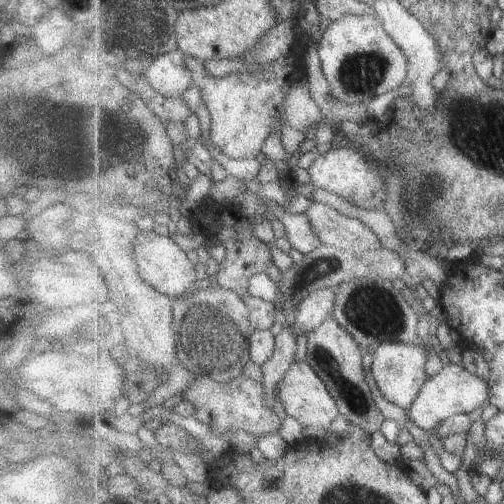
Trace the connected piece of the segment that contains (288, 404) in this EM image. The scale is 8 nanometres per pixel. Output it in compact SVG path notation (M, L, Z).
M306 359L294 361L278 386L276 395L281 400L287 416L296 418L304 426L311 425L317 429L327 430L331 426L331 422L340 414L336 400L329 392L328 385L324 380L321 380L321 377Z

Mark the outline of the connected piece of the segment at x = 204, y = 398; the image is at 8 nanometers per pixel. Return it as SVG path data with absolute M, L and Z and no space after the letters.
M242 374L228 383L217 382L209 375L196 376L181 396L183 401L195 406L193 417L203 424L209 424L221 435L245 431L259 436L281 430L282 420L267 404L264 383L245 378Z

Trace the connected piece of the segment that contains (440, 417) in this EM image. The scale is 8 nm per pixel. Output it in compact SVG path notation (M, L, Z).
M446 362L437 374L429 377L427 383L421 388L412 406L407 408L407 421L415 426L424 429L426 432L433 432L434 428L450 416L474 412L480 407L489 403L491 396L490 383L485 382L481 376L469 372L461 364Z

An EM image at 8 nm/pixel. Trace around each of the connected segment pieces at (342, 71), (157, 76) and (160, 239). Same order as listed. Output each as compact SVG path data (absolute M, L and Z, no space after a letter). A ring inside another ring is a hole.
M372 9L332 21L316 47L330 95L346 104L361 102L365 105L376 96L398 89L408 80L407 55L389 36L379 15Z
M180 49L155 58L142 77L152 89L167 98L182 98L183 92L196 84L193 72L185 66L185 54Z
M155 232L141 234L139 240L135 240L135 254L141 264L141 276L151 288L170 297L181 296L194 290L197 282L195 265L191 262L188 253L177 242L173 242L173 238L169 238L169 235L159 236Z

